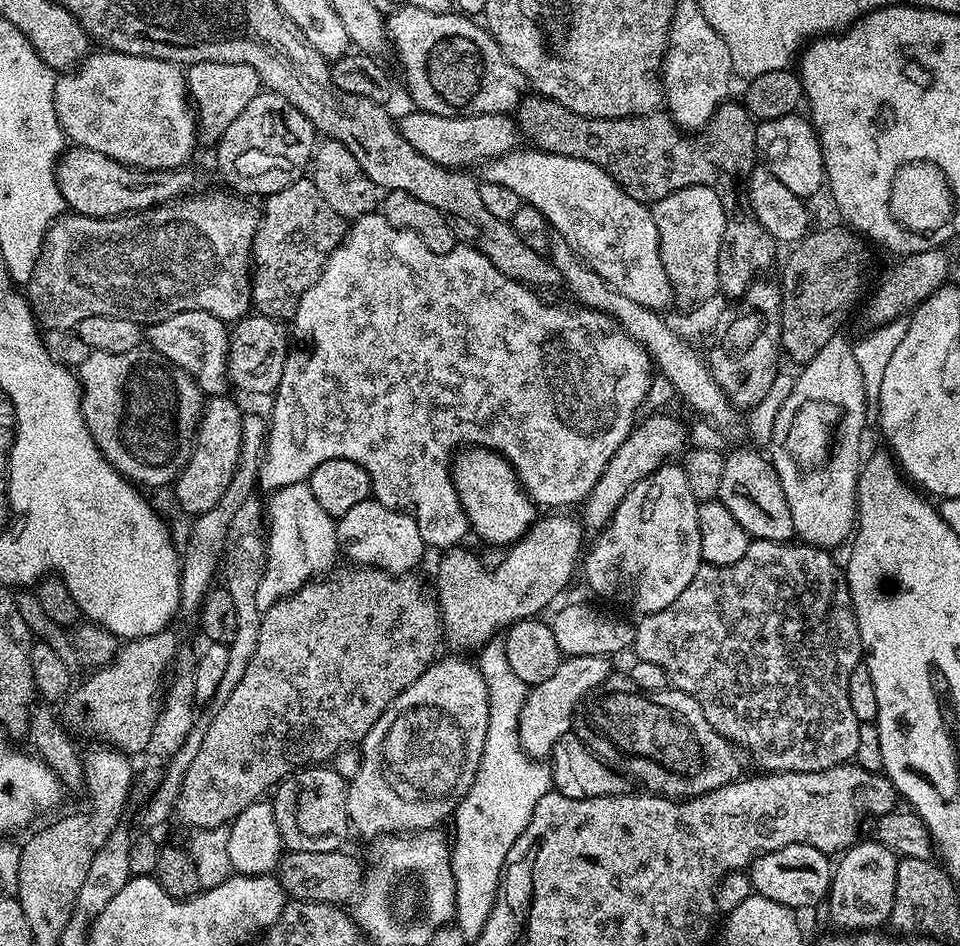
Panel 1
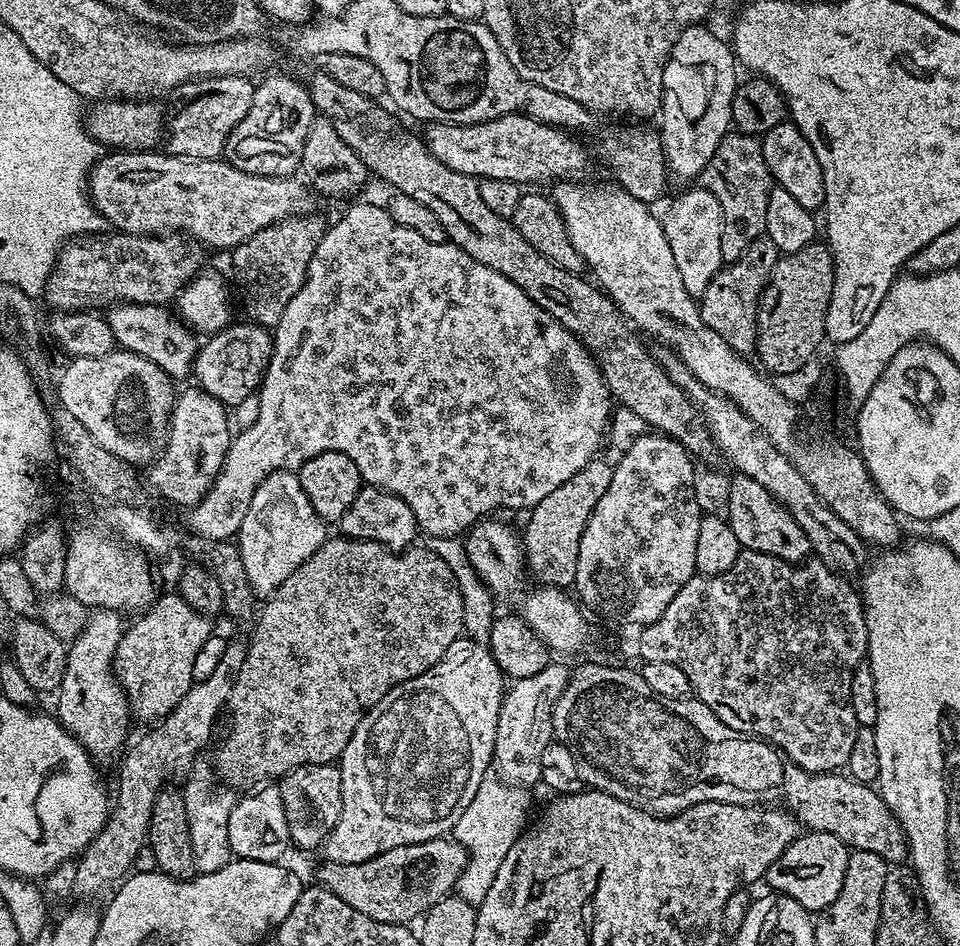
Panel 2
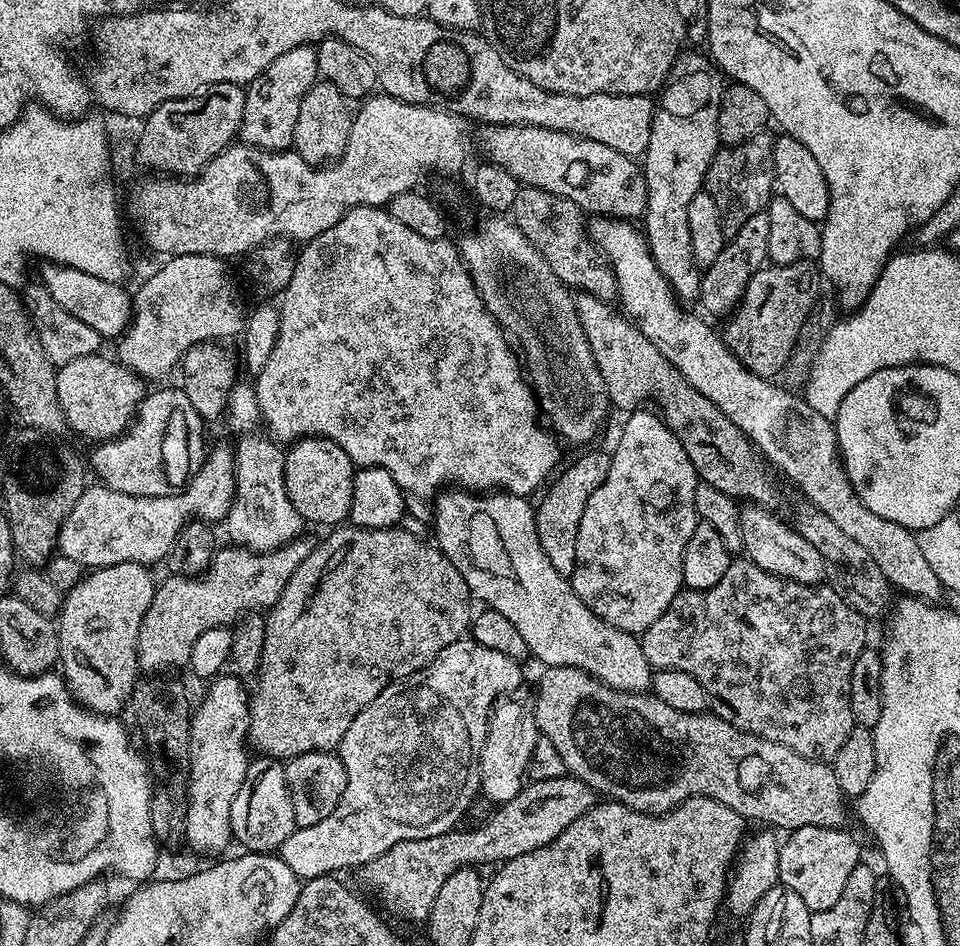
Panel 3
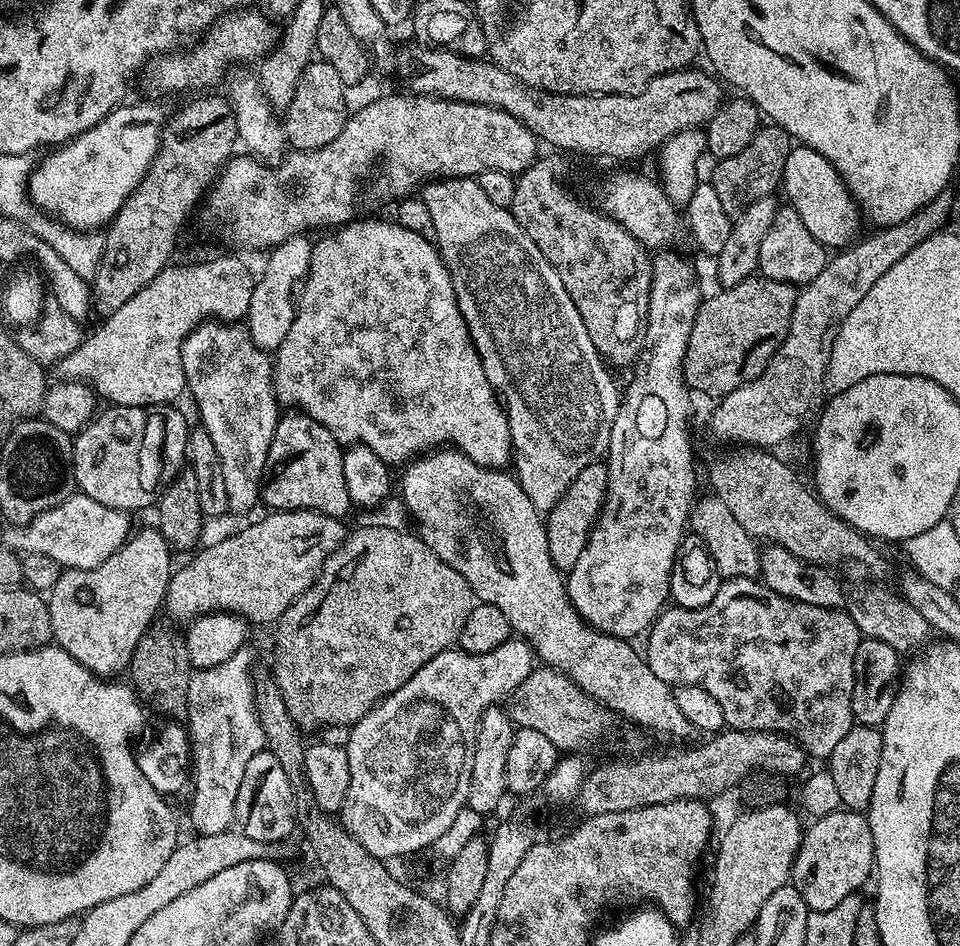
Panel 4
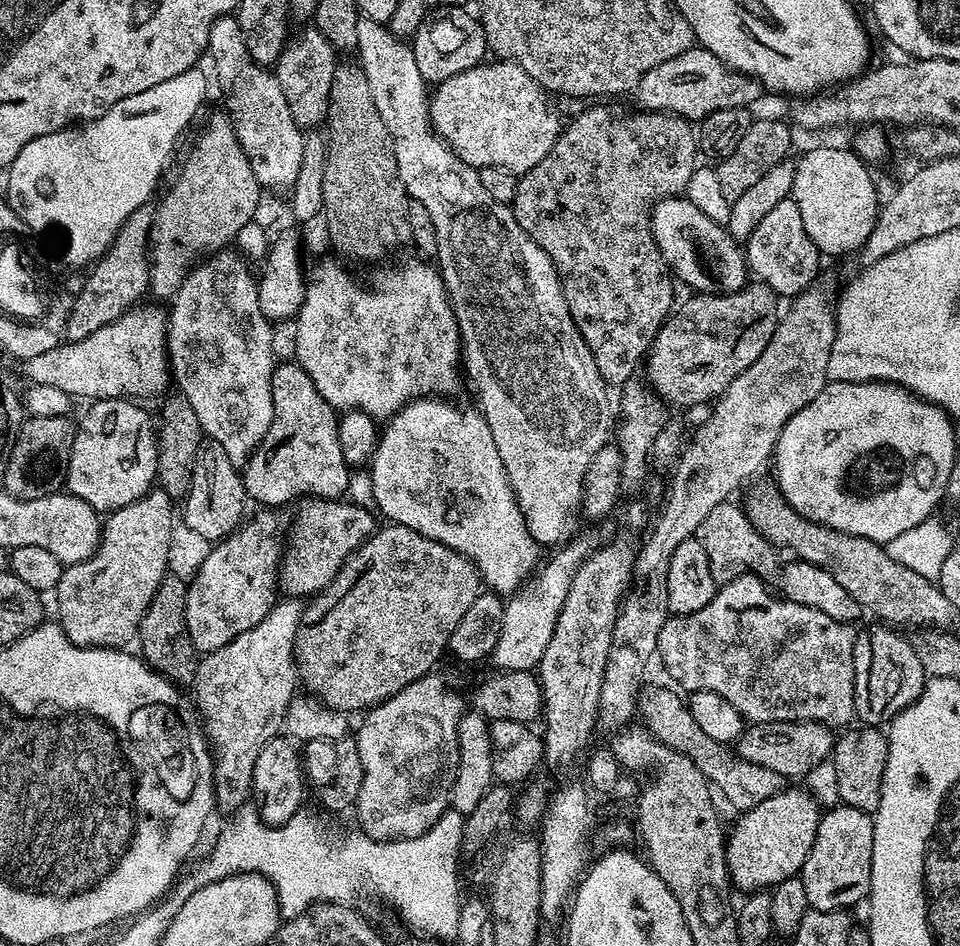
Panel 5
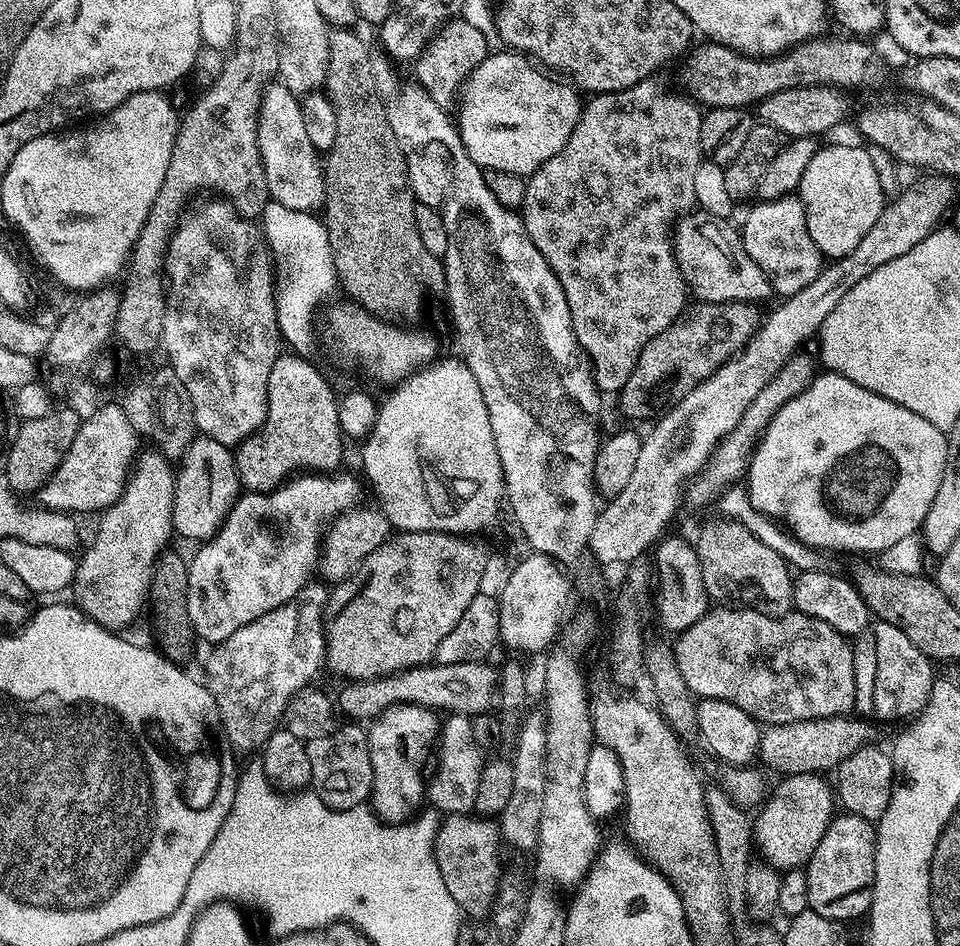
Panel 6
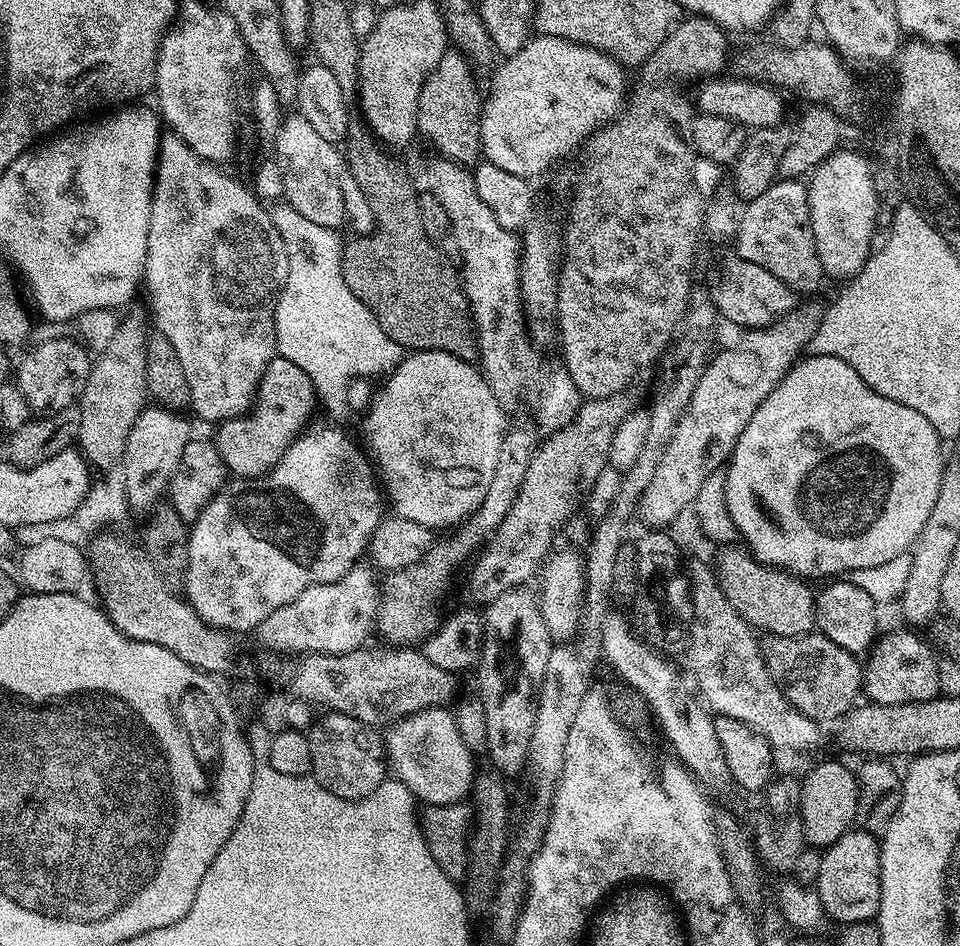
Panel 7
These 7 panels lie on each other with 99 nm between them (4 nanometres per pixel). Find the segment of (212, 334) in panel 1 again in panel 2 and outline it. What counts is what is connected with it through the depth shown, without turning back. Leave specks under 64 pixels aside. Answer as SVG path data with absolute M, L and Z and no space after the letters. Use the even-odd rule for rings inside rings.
M118 302L111 305L106 312L106 319L114 334L117 345L125 351L138 354L154 362L173 381L180 382L193 375L198 338L171 307L159 304L140 304Z

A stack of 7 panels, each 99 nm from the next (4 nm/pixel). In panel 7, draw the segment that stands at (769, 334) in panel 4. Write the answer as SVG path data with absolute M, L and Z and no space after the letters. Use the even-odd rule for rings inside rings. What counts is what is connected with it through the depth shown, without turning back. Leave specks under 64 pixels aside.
M625 390L618 394L610 394L606 398L597 400L585 399L576 416L567 426L558 429L547 437L548 440L539 445L536 453L530 458L526 466L526 478L522 478L522 486L516 495L514 506L510 506L510 514L502 518L496 533L488 539L484 547L479 549L474 563L467 569L468 596L473 605L486 606L494 598L506 594L511 588L527 585L528 579L539 573L550 549L556 531L564 524L564 519L580 504L580 499L596 484L596 479L606 469L610 442L614 442L614 434L618 434L618 426L632 412L637 411L638 404L631 396L631 391Z

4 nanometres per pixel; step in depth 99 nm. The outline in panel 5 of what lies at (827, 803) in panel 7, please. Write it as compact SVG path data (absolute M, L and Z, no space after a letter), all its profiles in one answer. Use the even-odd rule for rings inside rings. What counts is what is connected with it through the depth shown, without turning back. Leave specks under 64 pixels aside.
M785 786L774 798L758 802L749 812L739 813L737 822L726 836L726 862L728 879L741 888L741 893L751 894L771 889L786 879L799 877L800 868L814 846L818 834L818 822L822 808L808 792L800 788Z

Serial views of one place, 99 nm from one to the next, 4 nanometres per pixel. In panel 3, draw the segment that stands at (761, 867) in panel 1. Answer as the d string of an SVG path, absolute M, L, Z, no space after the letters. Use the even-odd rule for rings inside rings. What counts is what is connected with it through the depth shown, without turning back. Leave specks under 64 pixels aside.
M802 826L791 833L792 836L780 845L778 870L779 883L794 890L802 898L810 912L830 910L838 902L842 889L846 887L846 878L850 870L862 862L860 844L840 828L823 828L822 826Z

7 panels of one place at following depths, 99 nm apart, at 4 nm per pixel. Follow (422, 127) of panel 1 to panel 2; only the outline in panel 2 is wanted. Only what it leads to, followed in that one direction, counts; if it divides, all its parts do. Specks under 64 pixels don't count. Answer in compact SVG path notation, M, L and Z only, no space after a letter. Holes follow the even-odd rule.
M512 112L477 124L427 125L426 143L438 162L446 162L458 174L486 178L506 178L521 186L540 186L543 180L579 177L588 164L588 152L575 140L571 131L543 124L522 112Z

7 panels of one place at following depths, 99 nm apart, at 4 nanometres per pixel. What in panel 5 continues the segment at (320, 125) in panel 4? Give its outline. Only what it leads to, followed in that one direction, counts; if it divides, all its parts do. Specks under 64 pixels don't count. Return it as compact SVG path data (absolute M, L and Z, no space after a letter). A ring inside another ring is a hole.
M315 26L304 27L308 28L302 29L297 36L295 33L285 44L274 71L282 86L282 94L286 94L286 100L290 102L290 114L294 114L294 122L302 130L312 130L308 128L315 124L323 125L328 115L330 86L338 63L338 52Z

